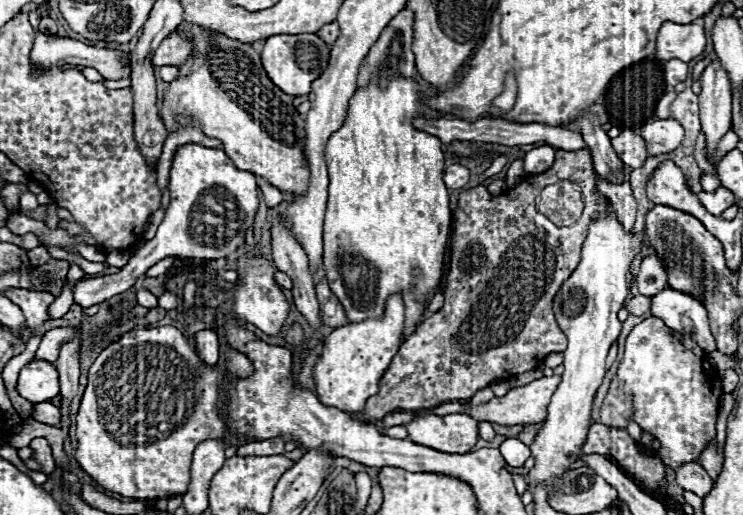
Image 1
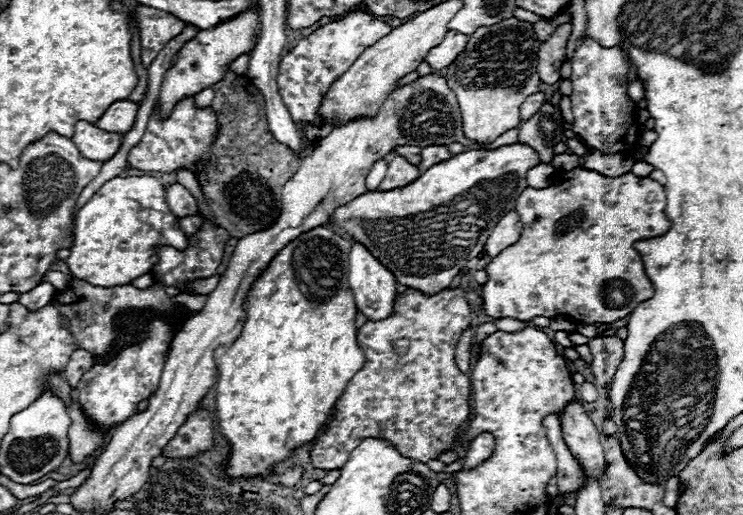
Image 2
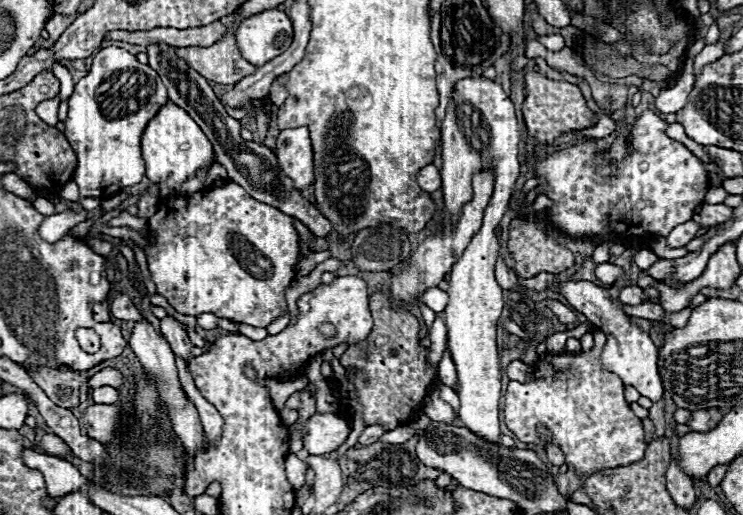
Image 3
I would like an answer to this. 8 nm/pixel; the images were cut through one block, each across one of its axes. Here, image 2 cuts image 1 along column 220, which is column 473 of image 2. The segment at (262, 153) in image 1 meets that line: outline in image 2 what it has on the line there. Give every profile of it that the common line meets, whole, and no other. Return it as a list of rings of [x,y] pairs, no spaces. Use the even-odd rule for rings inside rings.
[[[510,18],[492,28],[478,28],[470,36],[464,52],[442,70],[450,90],[456,94],[462,116],[462,132],[468,140],[490,144],[504,132],[520,126],[522,102],[530,94],[540,92],[540,78],[536,72],[538,48],[540,40],[536,40],[532,24]]]

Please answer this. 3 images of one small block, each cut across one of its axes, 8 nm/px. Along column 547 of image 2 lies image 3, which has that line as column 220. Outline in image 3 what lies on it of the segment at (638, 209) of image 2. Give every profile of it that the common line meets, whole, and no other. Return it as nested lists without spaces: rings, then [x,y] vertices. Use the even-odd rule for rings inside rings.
[[[226,182],[220,188],[194,192],[192,196],[172,196],[158,204],[158,212],[148,220],[148,230],[154,242],[148,246],[148,270],[170,306],[180,314],[198,316],[212,312],[218,318],[232,322],[266,328],[280,312],[286,310],[284,292],[296,278],[298,262],[298,232],[292,226],[292,218],[278,208],[262,204],[250,198],[236,182]]]

